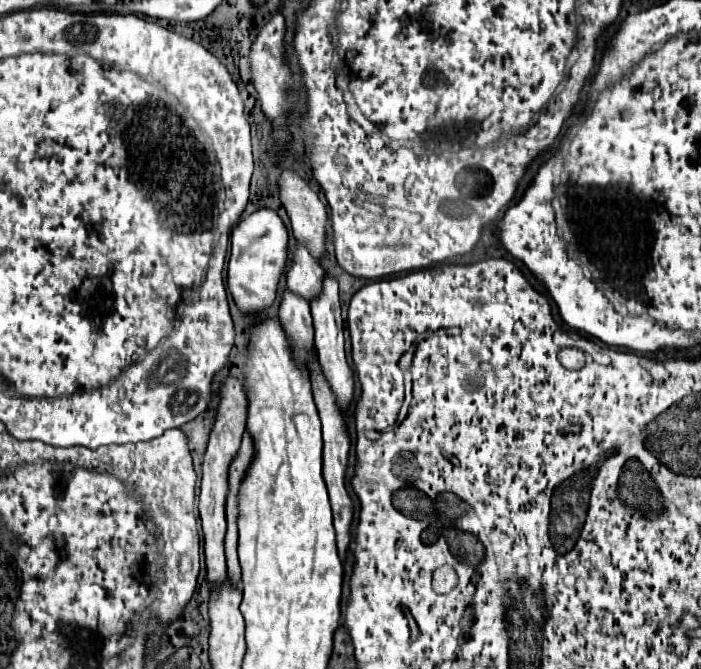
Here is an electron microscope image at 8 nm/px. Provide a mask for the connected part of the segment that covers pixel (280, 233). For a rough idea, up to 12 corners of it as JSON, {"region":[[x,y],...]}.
{"region":[[271,208],[233,228],[227,284],[241,312],[273,304],[287,228]]}

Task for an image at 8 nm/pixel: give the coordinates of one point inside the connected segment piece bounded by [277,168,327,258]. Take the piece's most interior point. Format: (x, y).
(308, 218)

